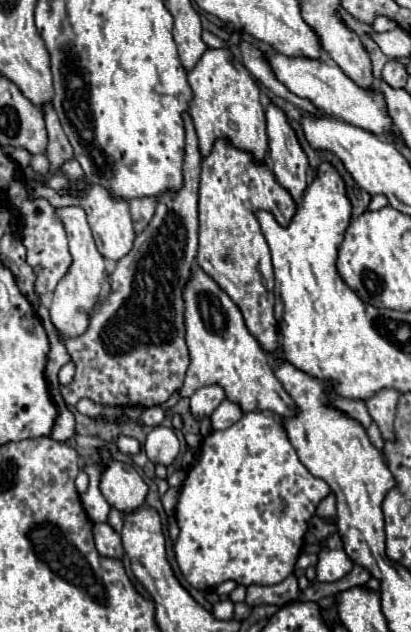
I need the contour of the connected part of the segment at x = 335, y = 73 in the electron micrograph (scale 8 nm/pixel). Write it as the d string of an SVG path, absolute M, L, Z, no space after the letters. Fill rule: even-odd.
M264 46L264 52L272 56L272 68L276 68L276 78L288 86L290 92L312 100L322 112L328 116L340 118L348 124L364 128L380 138L392 138L392 120L388 120L388 112L384 112L384 96L380 92L370 92L356 86L336 64L328 64L326 60L308 60L308 58L288 58L278 54L276 50Z

